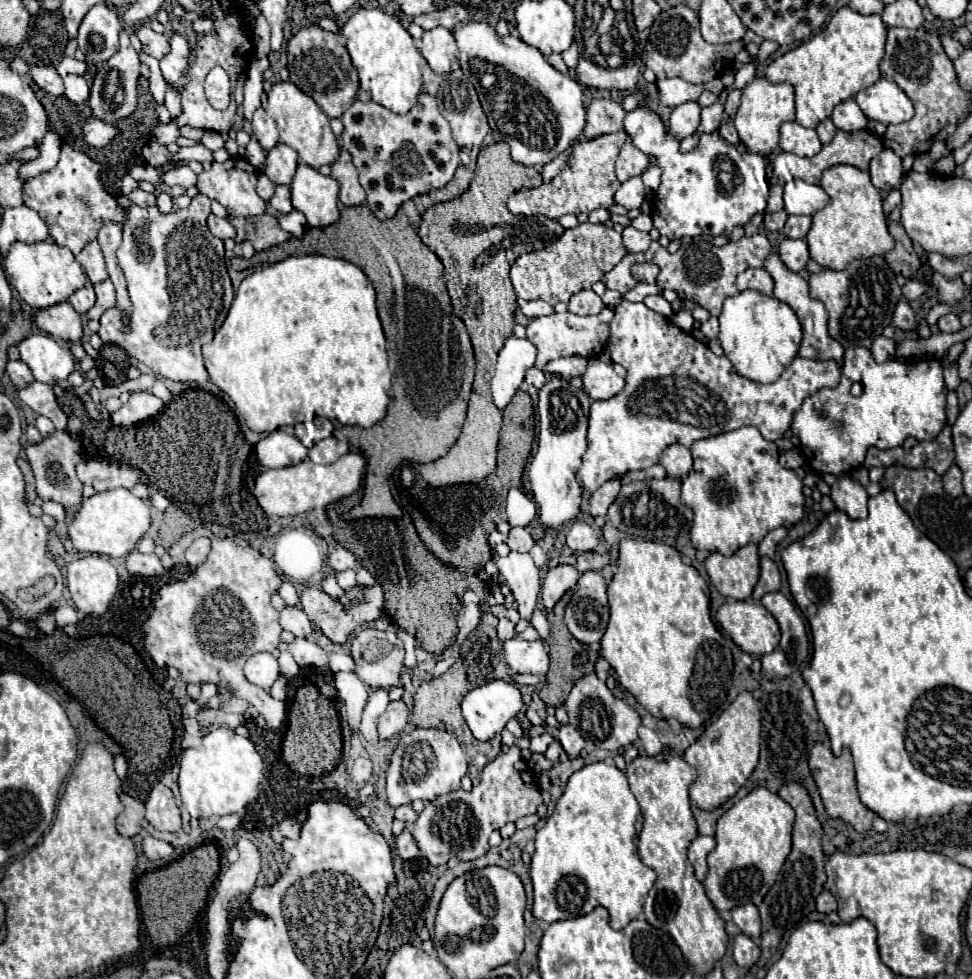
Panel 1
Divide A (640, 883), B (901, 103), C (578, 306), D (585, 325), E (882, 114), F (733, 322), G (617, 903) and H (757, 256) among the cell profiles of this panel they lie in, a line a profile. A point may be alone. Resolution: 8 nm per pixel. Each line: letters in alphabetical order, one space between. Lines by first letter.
A G
B E
C
D
F
H

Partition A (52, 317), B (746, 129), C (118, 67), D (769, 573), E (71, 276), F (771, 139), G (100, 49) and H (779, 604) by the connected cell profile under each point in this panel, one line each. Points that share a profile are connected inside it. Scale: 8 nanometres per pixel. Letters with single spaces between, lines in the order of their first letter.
A
B F
C
D
E
G
H

